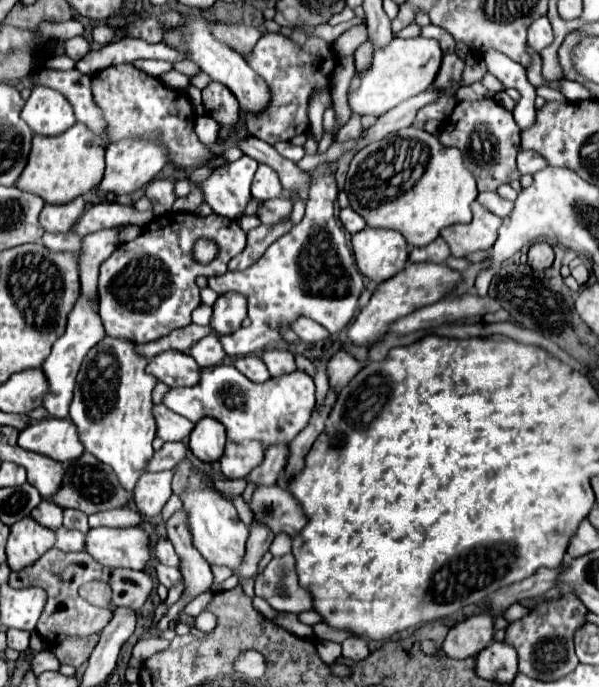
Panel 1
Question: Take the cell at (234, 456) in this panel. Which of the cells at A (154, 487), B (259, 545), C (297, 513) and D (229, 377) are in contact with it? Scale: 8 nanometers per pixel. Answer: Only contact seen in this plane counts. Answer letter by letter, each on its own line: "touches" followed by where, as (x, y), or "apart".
A: apart
B: apart
C: apart
D: touches (246, 442)

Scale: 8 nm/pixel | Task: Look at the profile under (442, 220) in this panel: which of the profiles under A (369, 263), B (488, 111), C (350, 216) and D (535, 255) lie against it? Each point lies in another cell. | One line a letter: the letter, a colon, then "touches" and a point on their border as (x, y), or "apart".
A: touches (393, 230)
B: touches (462, 160)
C: touches (359, 214)
D: apart

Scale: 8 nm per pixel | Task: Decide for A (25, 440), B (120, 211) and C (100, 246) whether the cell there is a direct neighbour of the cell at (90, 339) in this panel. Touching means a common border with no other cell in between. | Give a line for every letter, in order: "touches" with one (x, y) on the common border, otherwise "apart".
A: touches (58, 417)
B: apart
C: touches (87, 295)

